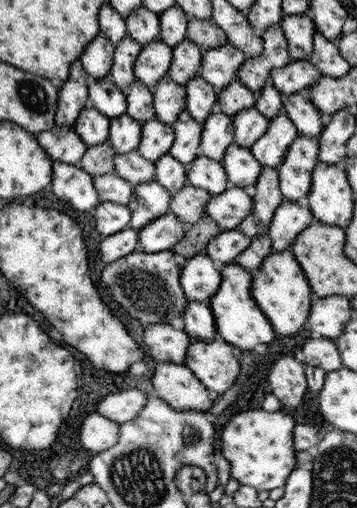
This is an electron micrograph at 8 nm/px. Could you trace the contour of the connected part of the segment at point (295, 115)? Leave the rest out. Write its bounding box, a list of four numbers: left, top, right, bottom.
[282,94,325,139]

